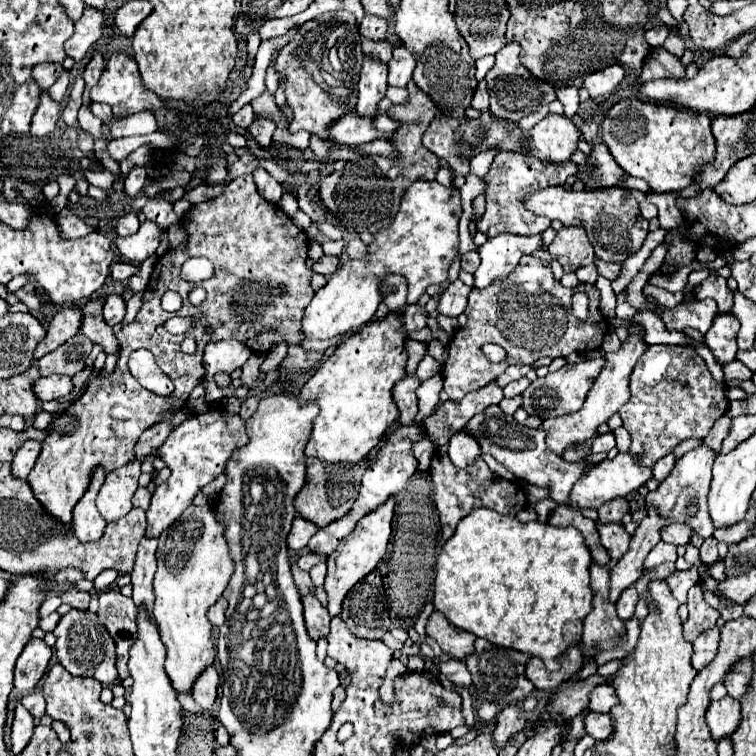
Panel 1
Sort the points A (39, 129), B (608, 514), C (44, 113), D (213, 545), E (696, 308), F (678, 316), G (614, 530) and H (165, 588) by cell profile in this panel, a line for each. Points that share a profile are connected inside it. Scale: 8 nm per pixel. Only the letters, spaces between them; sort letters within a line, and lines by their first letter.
A C
B
D H
E F
G

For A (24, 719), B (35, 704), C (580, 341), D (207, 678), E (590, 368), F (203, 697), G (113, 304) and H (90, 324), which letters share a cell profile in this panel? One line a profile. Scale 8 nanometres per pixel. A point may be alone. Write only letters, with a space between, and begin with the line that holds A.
A
B
C
D F
E
G
H

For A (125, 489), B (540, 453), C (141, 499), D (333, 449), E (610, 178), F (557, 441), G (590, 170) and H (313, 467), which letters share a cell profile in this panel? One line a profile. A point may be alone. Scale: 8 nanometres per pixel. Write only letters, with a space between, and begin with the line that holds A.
A
B
C
D
E G
F
H

